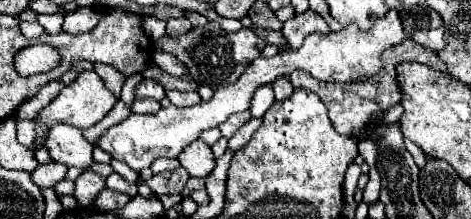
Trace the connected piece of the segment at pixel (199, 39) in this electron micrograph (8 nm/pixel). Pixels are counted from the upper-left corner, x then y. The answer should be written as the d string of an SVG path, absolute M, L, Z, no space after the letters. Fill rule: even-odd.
M218 23L194 27L186 35L180 35L178 39L164 35L158 41L158 45L160 45L160 51L176 55L188 67L194 81L198 81L200 85L208 85L214 91L220 89L220 85L226 87L234 81L238 81L238 77L246 71L248 63L252 63L256 57L260 57L262 49L266 47L266 43L260 37L256 37L256 33L252 29L242 27L236 33L228 33Z

